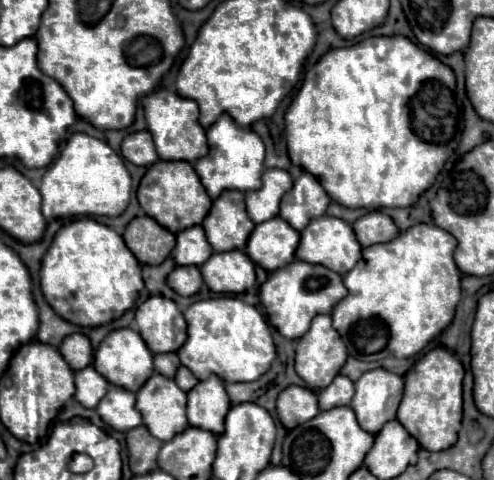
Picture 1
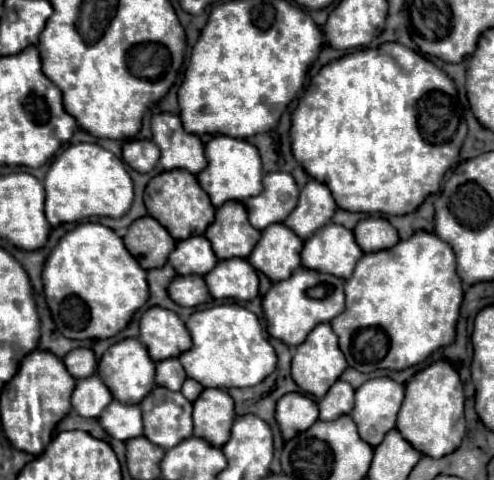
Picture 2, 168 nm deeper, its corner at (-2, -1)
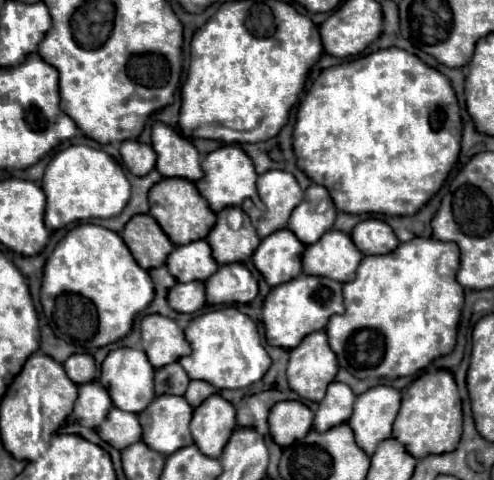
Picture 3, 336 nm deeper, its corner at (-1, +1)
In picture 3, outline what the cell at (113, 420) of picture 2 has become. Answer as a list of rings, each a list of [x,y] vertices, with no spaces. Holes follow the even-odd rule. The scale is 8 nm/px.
[[[113,407],[109,411],[109,417],[105,417],[101,423],[99,437],[119,451],[141,441],[141,425],[137,421],[137,415]]]

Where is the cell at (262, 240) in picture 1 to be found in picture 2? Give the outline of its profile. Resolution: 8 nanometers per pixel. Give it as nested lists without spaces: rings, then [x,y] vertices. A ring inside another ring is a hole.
[[[274,223],[262,231],[262,239],[256,243],[248,261],[276,283],[278,279],[288,279],[292,271],[300,267],[300,251],[302,239],[284,223]]]

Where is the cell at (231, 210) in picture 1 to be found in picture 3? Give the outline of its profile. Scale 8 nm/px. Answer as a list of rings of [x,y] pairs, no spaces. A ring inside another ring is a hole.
[[[227,209],[217,213],[217,223],[211,229],[207,241],[211,245],[213,259],[219,265],[247,261],[257,249],[257,245],[261,243],[257,231],[253,229],[251,221],[245,219],[245,215],[243,215],[241,231],[231,231],[231,227],[227,225]]]

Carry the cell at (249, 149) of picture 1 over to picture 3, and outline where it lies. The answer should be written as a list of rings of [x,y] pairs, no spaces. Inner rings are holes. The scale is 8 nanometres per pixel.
[[[227,145],[227,147],[221,147],[221,149],[209,153],[203,159],[201,167],[203,167],[205,175],[195,185],[197,185],[199,193],[201,193],[201,197],[209,203],[209,207],[215,213],[219,213],[223,207],[241,205],[245,199],[255,199],[257,197],[257,189],[255,189],[257,173],[255,173],[253,161],[237,145]]]

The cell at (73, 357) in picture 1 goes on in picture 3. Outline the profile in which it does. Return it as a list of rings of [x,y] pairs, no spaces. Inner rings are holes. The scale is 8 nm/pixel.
[[[87,353],[71,355],[71,357],[63,363],[63,367],[65,367],[67,377],[69,377],[75,385],[83,385],[83,383],[95,381],[95,377],[97,377],[95,361],[93,361],[93,357],[87,355]]]

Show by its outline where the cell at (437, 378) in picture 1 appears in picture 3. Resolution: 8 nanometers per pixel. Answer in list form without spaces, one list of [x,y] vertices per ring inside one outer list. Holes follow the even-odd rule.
[[[441,369],[437,373],[425,373],[417,377],[403,393],[401,409],[397,421],[393,423],[393,437],[407,449],[415,459],[427,455],[439,455],[455,451],[461,439],[461,399],[455,385],[455,379],[449,371]]]

